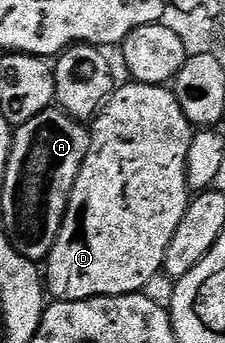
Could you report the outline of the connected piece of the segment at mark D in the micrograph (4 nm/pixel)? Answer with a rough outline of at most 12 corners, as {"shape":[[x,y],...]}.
{"shape":[[116,87],[57,242],[55,300],[142,293],[189,203],[170,87]]}

